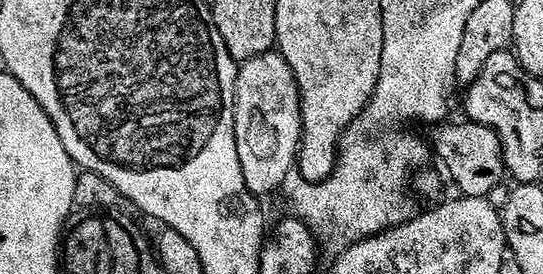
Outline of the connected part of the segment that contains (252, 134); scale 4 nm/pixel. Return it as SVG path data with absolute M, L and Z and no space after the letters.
M272 49L261 53L257 57L249 57L242 60L238 64L235 72L235 84L233 85L233 133L237 143L237 161L241 161L241 177L245 181L248 191L256 197L264 197L270 193L274 187L279 187L287 179L287 174L292 174L293 168L297 163L299 154L299 133L301 124L299 121L299 90L297 89L297 81L293 77L293 69L289 69L289 61L285 61L285 57L279 54L278 50Z

